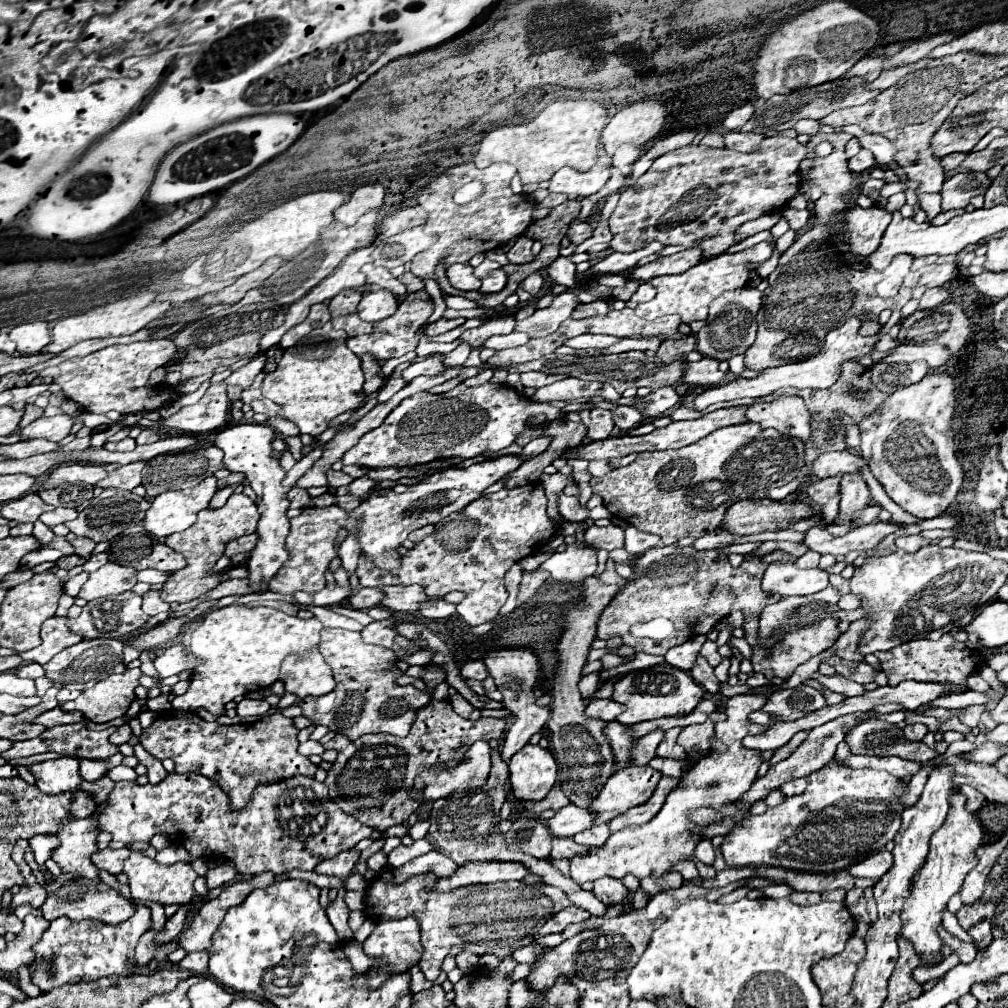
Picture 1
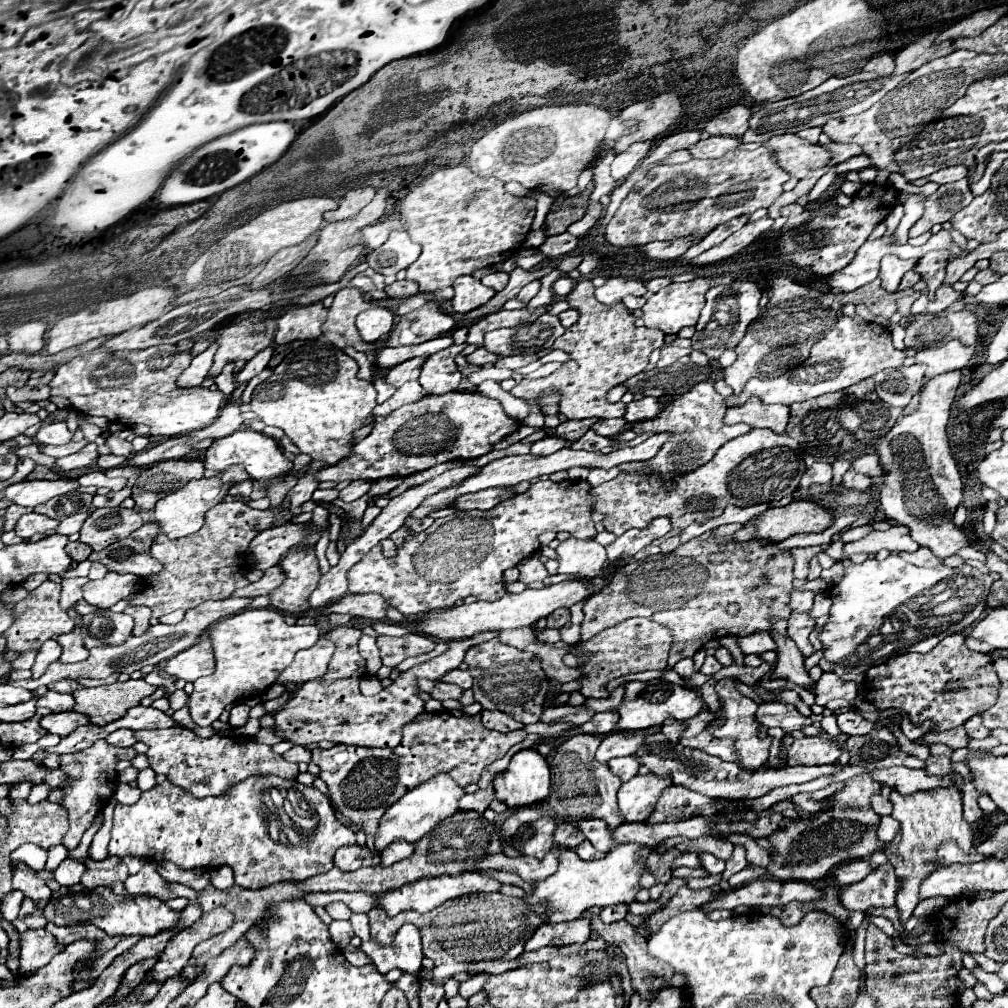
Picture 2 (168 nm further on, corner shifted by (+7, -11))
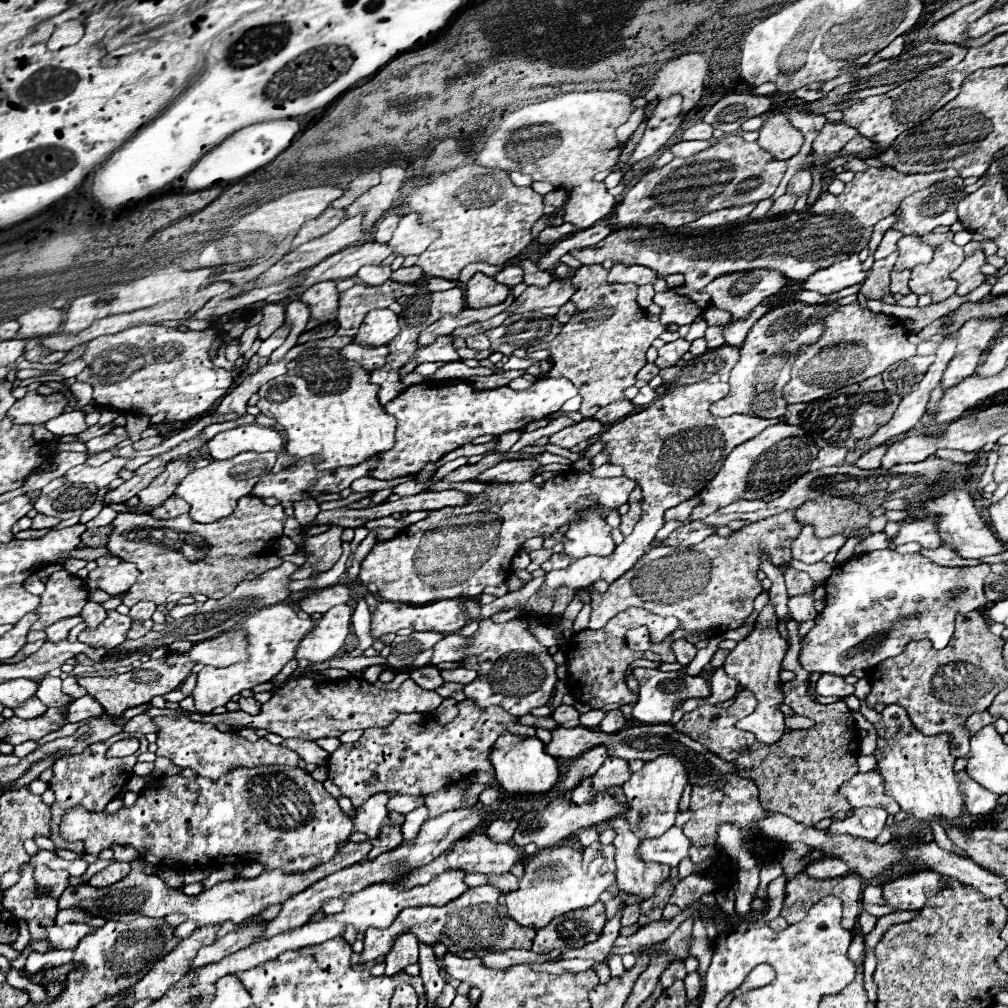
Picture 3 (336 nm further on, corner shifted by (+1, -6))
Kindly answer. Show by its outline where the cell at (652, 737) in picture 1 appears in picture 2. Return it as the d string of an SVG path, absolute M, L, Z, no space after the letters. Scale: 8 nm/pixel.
M633 756L609 760L607 766L609 766L609 770L611 770L615 776L619 776L621 782L627 782L627 780L631 780L633 776L637 776L637 770L639 770L639 762L637 762Z

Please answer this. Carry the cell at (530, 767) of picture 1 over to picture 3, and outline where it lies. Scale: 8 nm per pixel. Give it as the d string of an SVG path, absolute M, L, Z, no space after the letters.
M501 735L491 751L491 765L495 767L495 779L507 793L523 793L523 795L543 795L551 787L555 787L559 779L557 761L545 753L543 741L537 737L519 739L515 735Z

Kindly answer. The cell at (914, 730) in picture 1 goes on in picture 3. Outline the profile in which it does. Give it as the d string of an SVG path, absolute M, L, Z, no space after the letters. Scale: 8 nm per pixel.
M983 711L983 713L973 713L973 715L965 721L965 729L967 729L971 735L975 735L975 733L977 733L977 731L981 731L985 725L995 723L995 719L997 719L997 717L989 715L989 711Z

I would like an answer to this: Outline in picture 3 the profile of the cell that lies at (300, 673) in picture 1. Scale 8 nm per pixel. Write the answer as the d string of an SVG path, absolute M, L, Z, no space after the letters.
M337 605L321 615L317 627L301 641L295 659L307 659L309 663L323 663L333 659L351 633L351 615L351 605Z

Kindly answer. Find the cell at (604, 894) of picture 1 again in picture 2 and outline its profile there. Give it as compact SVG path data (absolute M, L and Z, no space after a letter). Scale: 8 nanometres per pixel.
M615 904L615 906L607 906L601 910L601 920L605 924L611 924L611 922L619 922L625 918L625 914L629 912L629 904Z

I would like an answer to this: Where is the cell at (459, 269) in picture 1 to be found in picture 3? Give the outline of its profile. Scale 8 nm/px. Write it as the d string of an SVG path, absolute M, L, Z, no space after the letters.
M475 273L465 285L465 301L471 309L481 309L487 305L495 305L505 301L509 295L509 287L497 283L493 277L483 273Z

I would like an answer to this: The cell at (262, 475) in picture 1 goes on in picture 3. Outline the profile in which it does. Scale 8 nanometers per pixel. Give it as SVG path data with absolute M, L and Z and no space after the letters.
M257 423L241 425L241 427L235 427L235 429L223 431L207 443L209 455L215 461L223 461L223 459L235 457L235 455L245 453L245 451L281 453L283 447L285 445L283 445L283 437L279 435L279 431L275 431L271 427L257 425Z

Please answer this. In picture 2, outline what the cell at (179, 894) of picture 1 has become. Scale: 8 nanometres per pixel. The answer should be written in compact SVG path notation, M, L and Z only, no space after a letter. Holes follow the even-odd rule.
M251 776L239 784L233 784L225 794L203 800L191 796L191 792L171 784L169 780L155 784L151 790L143 792L139 802L133 806L119 804L115 808L109 854L139 856L151 862L169 860L187 870L231 866L239 886L263 888L281 880L301 882L315 874L329 872L333 868L333 856L337 848L345 844L355 844L355 832L337 822L329 798L319 790L279 776ZM271 820L277 820L277 840L273 840L269 834Z

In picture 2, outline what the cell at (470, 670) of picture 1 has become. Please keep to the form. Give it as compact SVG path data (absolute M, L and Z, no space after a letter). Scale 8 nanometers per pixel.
M451 670L441 680L447 682L447 684L457 684L463 690L467 690L467 688L473 686L473 678L471 678L471 674L467 670Z

